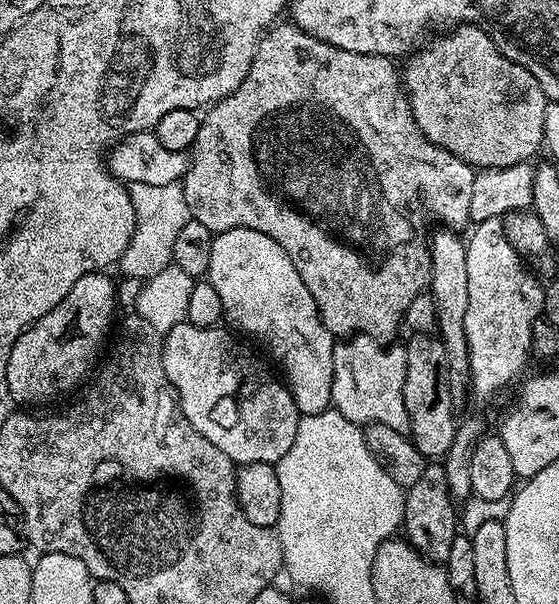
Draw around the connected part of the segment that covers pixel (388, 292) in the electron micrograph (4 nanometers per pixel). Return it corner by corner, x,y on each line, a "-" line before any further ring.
278,22
267,31
266,35
258,42
258,49
252,58
252,66
248,70
248,74
244,78
244,82
240,82
240,86
236,86
236,90
232,94
228,94
222,100
217,100
215,104
209,105
205,109
204,115
200,119
200,130
196,134
196,142
192,151
189,153
190,166
186,170
186,175
182,177
180,183
184,190
184,202
188,202
188,210
190,218
196,222
200,222
200,226
208,226
208,230
215,234
227,232
228,230
236,230
237,228
247,228
248,230
260,230
260,234
268,234
268,238
272,238
272,242
276,242
276,246
280,246
280,250
284,250
284,254
288,254
288,258
292,258
292,266
296,266
296,274
300,274
300,278
304,278
304,286
308,286
308,294
312,294
312,298
318,307
320,318
324,322
324,326
329,332
338,338
349,338
355,334
371,336
372,339
379,342
390,342
395,339
394,336
398,332
398,327
403,327
406,311
412,303
412,298
423,295
427,291
430,282
430,253
428,251
427,241
422,241
422,236
418,233
418,228
414,225
414,212
410,209
410,204
414,204
419,200
420,203
426,204
426,212
450,230
462,230
465,224
471,223
469,211
472,203
472,186
476,175
475,169
469,164
465,164
456,154
452,154
448,150
444,150
440,146
436,146
430,139
420,130
420,126
416,126
416,118
412,114
412,106
410,100
406,97
403,77
394,69
395,61
388,56
365,56
364,54
352,54
352,50
340,50
336,46
332,46
328,42
320,42
320,38
312,38
312,34
308,34
304,30
297,28
292,22

